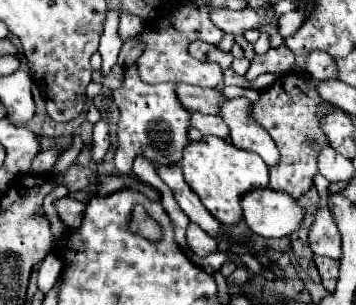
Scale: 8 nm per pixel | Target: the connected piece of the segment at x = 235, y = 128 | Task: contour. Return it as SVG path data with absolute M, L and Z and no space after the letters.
M232 98L222 104L222 120L230 126L230 140L236 148L258 154L270 168L280 162L280 152L272 142L272 136L252 120L250 124L250 100Z

